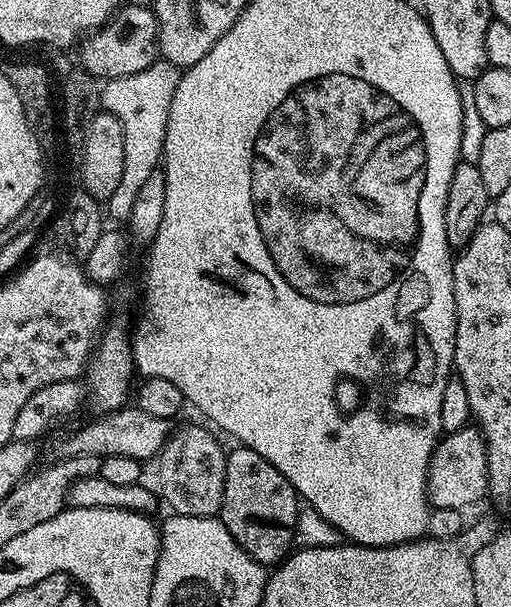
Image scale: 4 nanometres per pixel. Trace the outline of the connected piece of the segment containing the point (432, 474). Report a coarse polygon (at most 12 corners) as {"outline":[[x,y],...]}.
{"outline":[[476,426],[442,435],[429,456],[432,507],[468,510],[489,492]]}

